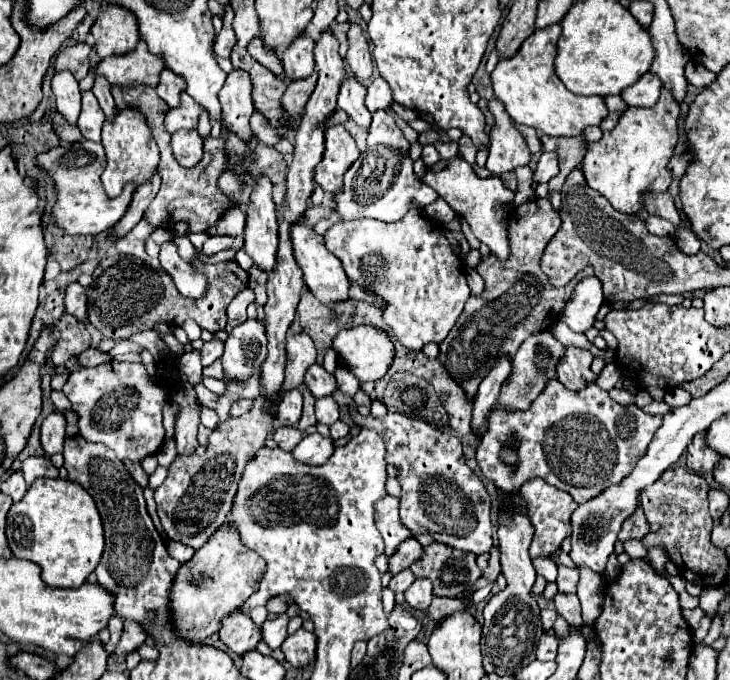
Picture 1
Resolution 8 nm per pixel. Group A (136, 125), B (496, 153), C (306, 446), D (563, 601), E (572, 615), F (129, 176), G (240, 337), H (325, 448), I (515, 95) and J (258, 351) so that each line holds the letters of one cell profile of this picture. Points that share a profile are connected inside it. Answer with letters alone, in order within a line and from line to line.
A F
B
C H
D E
G J
I

